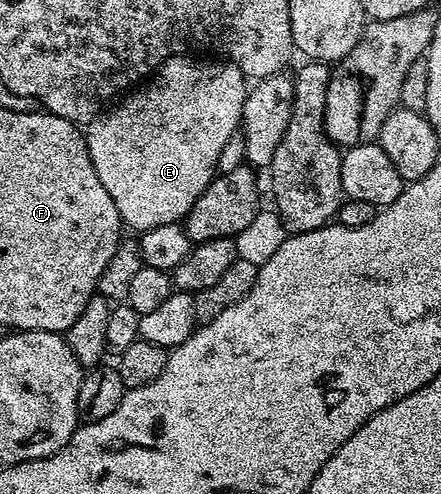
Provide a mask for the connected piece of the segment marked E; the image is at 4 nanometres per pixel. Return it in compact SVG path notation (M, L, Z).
M192 54L172 55L167 62L162 63L153 72L148 81L142 82L136 89L130 90L120 100L122 103L118 107L110 106L108 109L102 110L101 114L96 115L84 128L83 134L91 157L91 165L95 165L95 173L99 173L99 181L103 181L103 189L107 189L107 193L111 193L111 201L115 201L115 209L119 209L122 224L126 228L134 227L134 232L140 233L147 229L155 229L155 225L181 223L195 205L195 201L199 201L199 197L207 189L209 182L218 174L219 152L222 151L223 145L227 145L227 141L231 141L231 137L241 126L241 114L247 94L247 76L234 63L228 61L204 63L201 59L204 58L194 57Z

